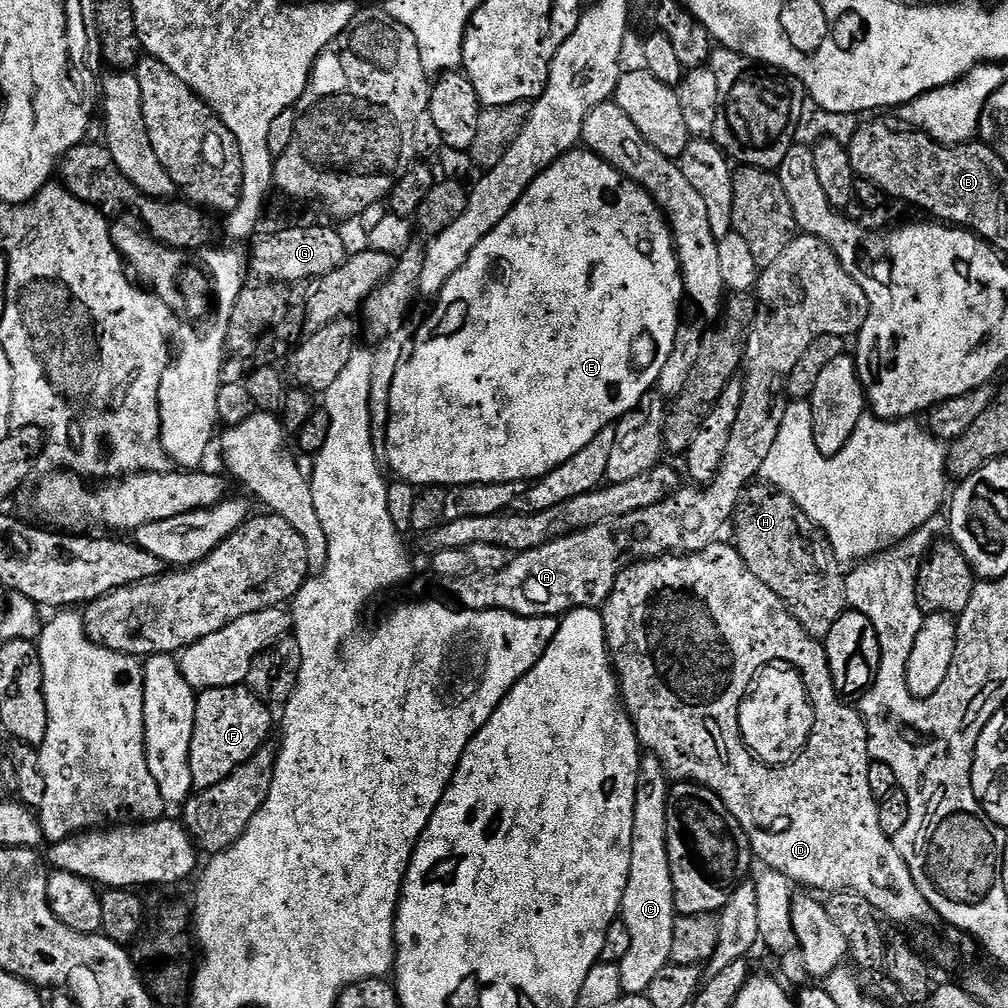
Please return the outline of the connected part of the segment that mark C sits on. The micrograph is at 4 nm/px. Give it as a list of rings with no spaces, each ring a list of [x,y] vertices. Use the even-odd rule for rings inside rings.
[[[651,754],[641,755],[638,786],[634,790],[634,838],[630,850],[630,878],[626,882],[622,909],[622,919],[630,930],[630,950],[626,950],[626,958],[622,958],[619,964],[624,992],[630,996],[647,993],[658,970],[662,970],[662,966],[669,964],[672,958],[674,926],[678,913],[666,846],[669,791],[670,777],[658,757]]]

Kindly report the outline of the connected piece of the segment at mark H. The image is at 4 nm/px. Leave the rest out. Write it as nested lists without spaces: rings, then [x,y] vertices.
[[[763,482],[753,483],[740,497],[740,502],[736,505],[735,524],[734,546],[746,562],[750,574],[754,574],[754,578],[759,578],[761,582],[766,582],[766,586],[770,586],[770,590],[774,590],[774,594],[782,598],[782,602],[802,626],[802,630],[806,630],[806,634],[817,638],[828,636],[830,626],[834,626],[834,622],[838,622],[838,618],[845,612],[848,599],[844,589],[846,572],[845,569],[840,569],[843,568],[841,561],[837,560],[827,536],[817,528],[813,520],[806,518],[804,511],[789,496]]]

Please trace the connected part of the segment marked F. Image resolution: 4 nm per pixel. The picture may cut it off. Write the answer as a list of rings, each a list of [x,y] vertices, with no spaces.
[[[247,686],[234,688],[206,688],[196,697],[194,734],[190,742],[190,774],[193,789],[209,788],[222,782],[238,766],[242,766],[258,749],[265,747],[268,731],[272,728],[269,705],[259,700]]]

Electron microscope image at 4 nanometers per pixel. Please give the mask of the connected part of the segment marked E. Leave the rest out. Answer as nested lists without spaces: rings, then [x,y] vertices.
[[[573,150],[559,156],[545,172],[534,178],[510,214],[474,246],[470,258],[466,258],[466,266],[446,282],[433,303],[437,304],[432,313],[419,325],[415,343],[398,366],[390,387],[387,467],[393,468],[399,479],[413,486],[539,480],[550,470],[562,466],[562,462],[574,458],[582,446],[594,442],[601,430],[613,427],[627,412],[633,412],[642,398],[659,385],[662,366],[666,366],[666,358],[670,358],[670,350],[674,350],[676,331],[682,323],[680,303],[683,305],[685,300],[672,232],[660,207],[652,201],[652,195],[593,152]]]

